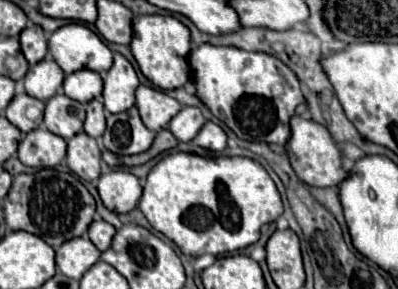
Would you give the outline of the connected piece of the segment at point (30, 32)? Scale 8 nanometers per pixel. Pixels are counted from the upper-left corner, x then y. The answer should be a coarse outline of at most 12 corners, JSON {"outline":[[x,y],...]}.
{"outline":[[33,24],[19,34],[29,66],[47,56],[47,38]]}

